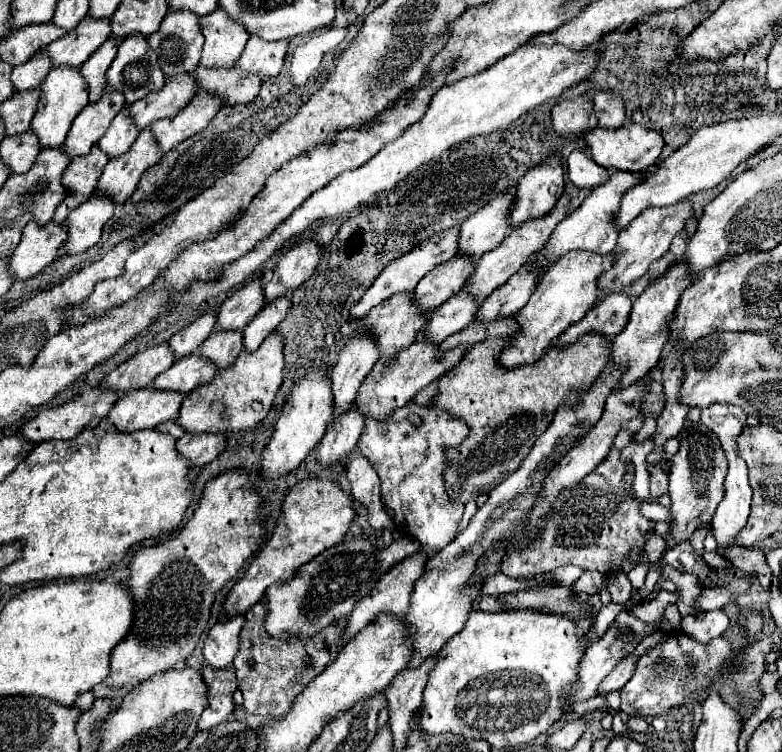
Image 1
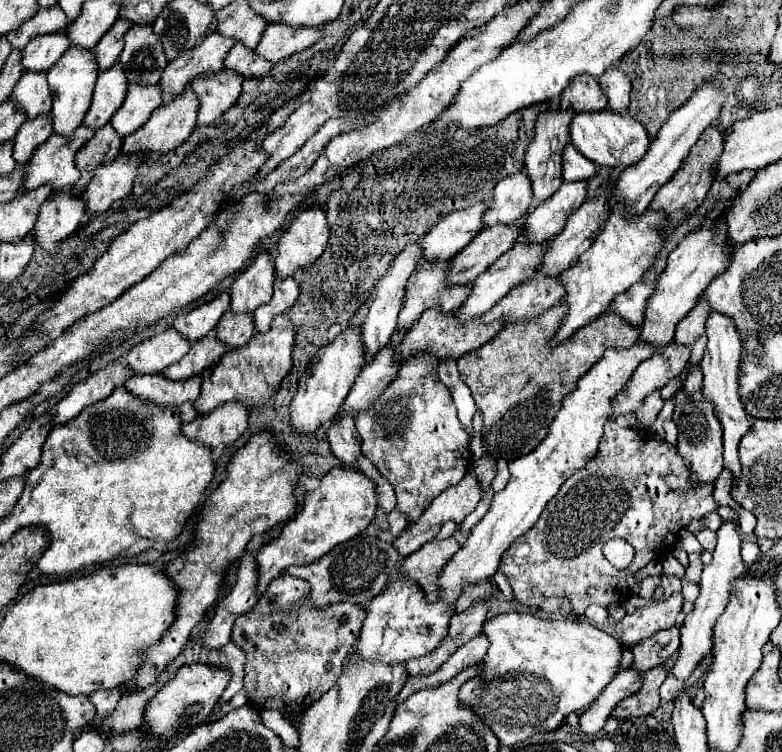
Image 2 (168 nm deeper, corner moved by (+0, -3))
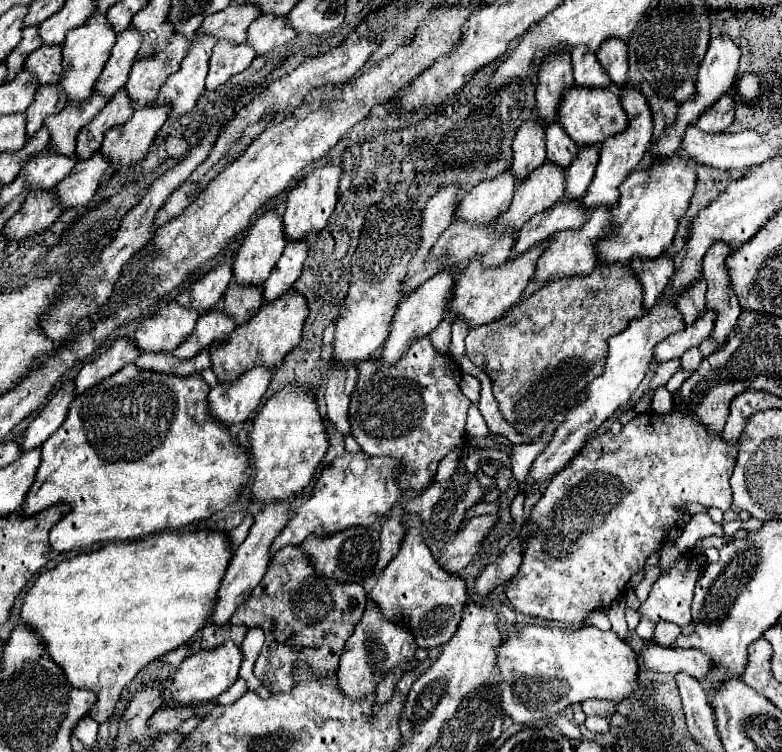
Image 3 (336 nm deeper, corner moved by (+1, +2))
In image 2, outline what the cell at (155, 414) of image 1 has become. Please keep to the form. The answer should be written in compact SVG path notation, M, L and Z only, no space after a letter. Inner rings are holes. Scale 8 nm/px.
M160 373L158 377L130 377L126 381L128 393L140 401L148 401L160 407L180 407L186 401L198 399L200 377L190 377L190 381L166 381Z

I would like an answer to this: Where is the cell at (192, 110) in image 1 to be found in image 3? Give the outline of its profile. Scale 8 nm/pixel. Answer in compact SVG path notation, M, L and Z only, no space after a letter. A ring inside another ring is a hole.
M219 40L209 60L207 90L215 90L219 84L227 82L231 76L243 72L253 58L255 58L255 50L251 48L251 44L247 42L231 44L227 40Z

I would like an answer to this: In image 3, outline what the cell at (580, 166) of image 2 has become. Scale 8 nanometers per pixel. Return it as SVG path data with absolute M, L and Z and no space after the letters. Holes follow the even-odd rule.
M559 122L547 124L547 160L559 164L561 168L567 168L575 156L577 156L577 144L569 140L567 132L561 128Z

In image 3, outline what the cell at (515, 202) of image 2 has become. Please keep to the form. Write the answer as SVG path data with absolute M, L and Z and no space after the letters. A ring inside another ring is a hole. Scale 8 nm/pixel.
M537 116L523 120L517 136L513 140L513 164L511 172L515 174L517 182L525 180L525 176L541 166L547 160L545 156L545 124Z

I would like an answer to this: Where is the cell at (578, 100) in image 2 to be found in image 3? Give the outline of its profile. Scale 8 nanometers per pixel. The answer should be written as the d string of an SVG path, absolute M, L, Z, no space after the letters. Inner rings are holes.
M587 46L573 48L571 58L573 58L575 82L579 86L591 86L591 88L609 88L611 86L611 78L599 64L597 54L593 54Z

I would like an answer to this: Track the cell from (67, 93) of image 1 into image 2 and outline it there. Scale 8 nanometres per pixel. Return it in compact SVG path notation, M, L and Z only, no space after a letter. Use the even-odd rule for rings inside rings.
M68 49L62 55L62 59L48 71L48 85L50 85L52 99L54 99L52 111L50 111L54 133L66 137L82 123L82 117L86 115L86 111L90 107L96 77L98 77L98 69L94 65L92 51L82 53L82 49Z

